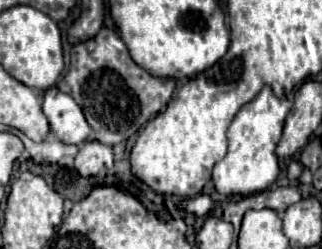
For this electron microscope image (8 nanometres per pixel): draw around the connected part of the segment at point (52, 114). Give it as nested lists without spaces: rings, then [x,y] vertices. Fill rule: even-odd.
[[[51,86],[43,96],[43,112],[49,120],[55,136],[65,144],[81,144],[91,138],[91,126],[87,124],[79,104],[69,96]]]

